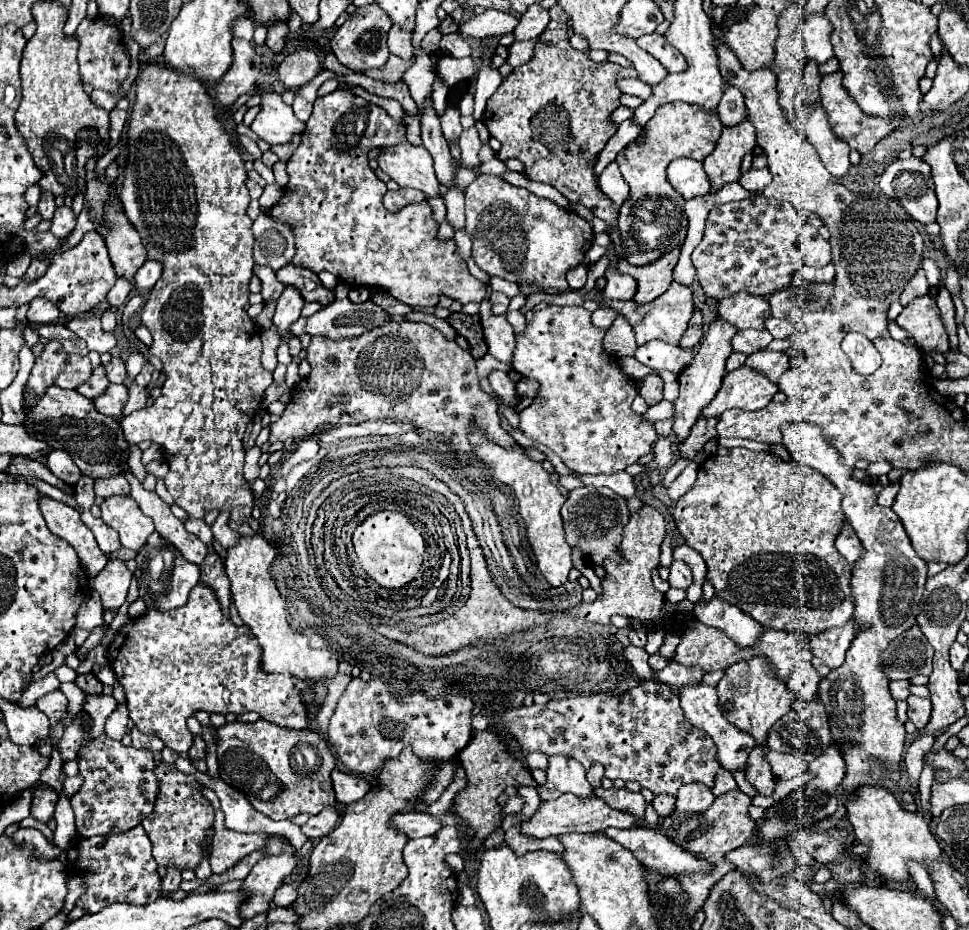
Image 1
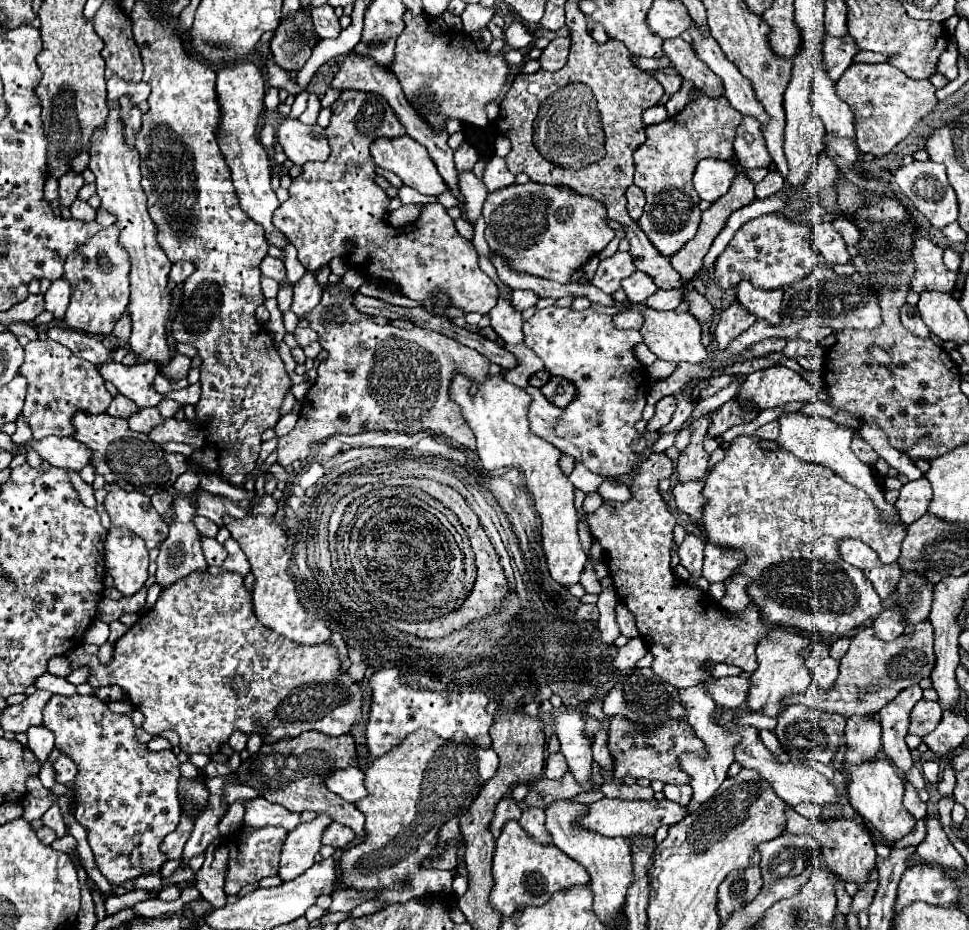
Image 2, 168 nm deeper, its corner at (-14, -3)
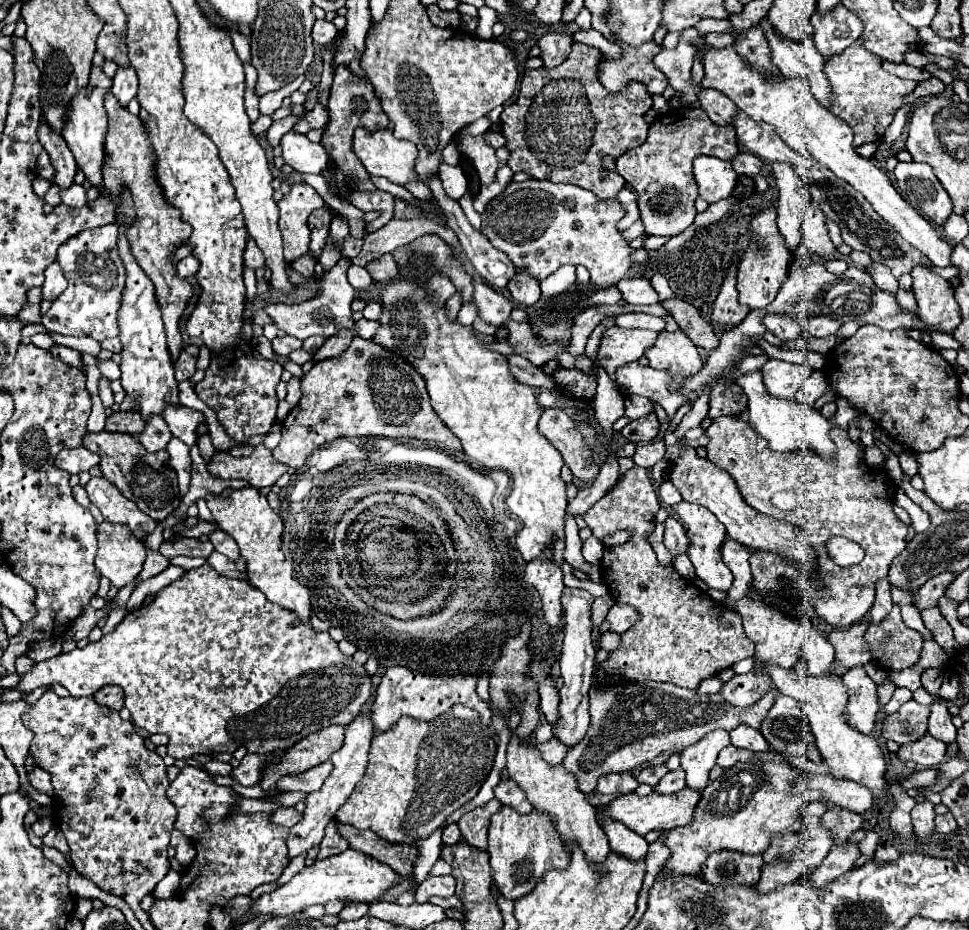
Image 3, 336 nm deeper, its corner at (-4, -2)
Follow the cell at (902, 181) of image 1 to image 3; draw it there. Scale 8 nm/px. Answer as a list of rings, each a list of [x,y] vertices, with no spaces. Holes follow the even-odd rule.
[[[899,162],[893,170],[897,192],[909,202],[919,214],[933,224],[941,226],[951,216],[953,206],[949,194],[933,174],[929,164]]]

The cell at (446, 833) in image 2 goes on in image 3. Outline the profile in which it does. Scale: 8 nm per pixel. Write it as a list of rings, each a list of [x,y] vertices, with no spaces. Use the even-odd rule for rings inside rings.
[[[447,824],[443,828],[443,844],[455,844],[459,838],[461,838],[461,832],[457,824]]]

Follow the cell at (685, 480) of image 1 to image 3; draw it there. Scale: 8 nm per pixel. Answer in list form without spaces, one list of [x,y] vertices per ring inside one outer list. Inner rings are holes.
[[[681,500],[679,504],[671,506],[671,510],[679,516],[679,520],[683,522],[683,526],[687,526],[687,536],[691,540],[691,546],[689,546],[689,558],[695,566],[695,572],[701,580],[705,580],[705,584],[713,590],[719,590],[719,592],[729,592],[729,588],[733,586],[733,574],[729,574],[727,566],[721,562],[721,554],[719,554],[719,548],[725,540],[725,526],[717,520],[717,516],[713,516],[707,508],[703,506],[697,506],[697,504],[691,504],[691,502],[685,502]]]

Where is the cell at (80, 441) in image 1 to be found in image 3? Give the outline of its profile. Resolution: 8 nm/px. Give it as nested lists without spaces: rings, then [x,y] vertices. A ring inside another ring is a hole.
[[[107,430],[101,432],[87,432],[83,438],[83,446],[91,452],[99,454],[101,462],[99,468],[103,476],[115,484],[129,500],[133,500],[145,514],[155,520],[165,520],[173,514],[179,506],[179,490],[177,490],[177,474],[169,466],[169,454],[159,450],[157,454],[149,454],[135,436],[129,434],[109,434]]]

